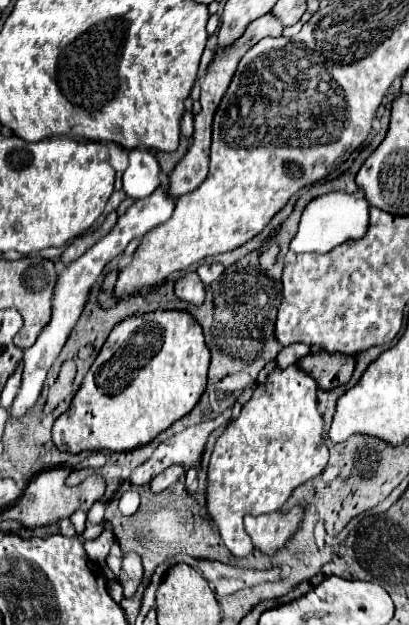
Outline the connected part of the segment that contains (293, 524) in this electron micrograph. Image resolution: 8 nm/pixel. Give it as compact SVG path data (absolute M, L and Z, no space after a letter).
M303 504L291 508L287 514L273 512L265 516L247 516L247 530L253 538L253 546L263 554L275 554L277 548L283 548L285 542L293 536L295 528L301 524Z

